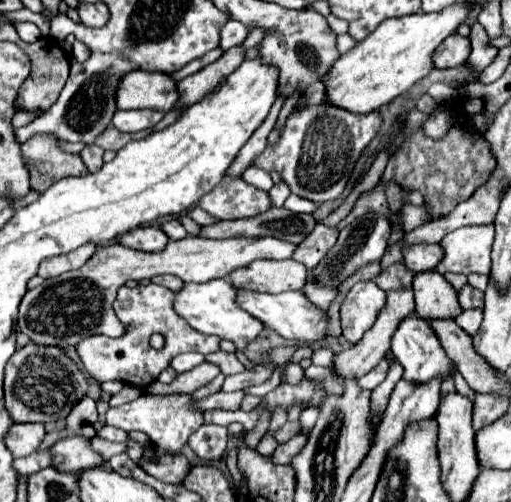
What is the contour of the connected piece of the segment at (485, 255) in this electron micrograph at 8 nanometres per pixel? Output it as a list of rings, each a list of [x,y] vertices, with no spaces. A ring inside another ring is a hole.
[[[467,226],[453,230],[443,236],[443,242],[439,246],[443,248],[443,260],[439,262],[439,268],[435,268],[439,274],[445,272],[459,272],[459,274],[489,274],[491,270],[491,244],[493,244],[493,226]]]

